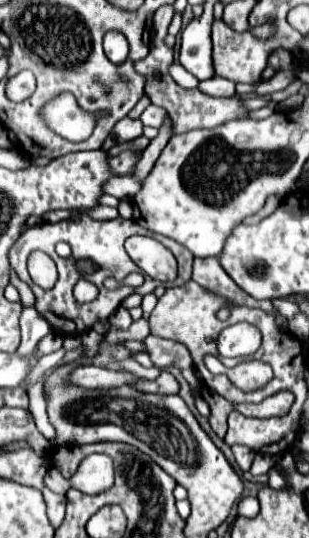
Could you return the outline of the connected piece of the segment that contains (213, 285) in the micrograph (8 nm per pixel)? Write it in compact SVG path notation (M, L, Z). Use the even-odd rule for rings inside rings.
M194 258L192 280L204 288L210 288L212 292L226 296L234 304L246 304L250 308L262 308L262 310L270 310L270 312L278 314L272 308L270 300L254 300L242 288L238 288L234 284L234 280L224 272L224 268L220 266L220 262L216 258Z

